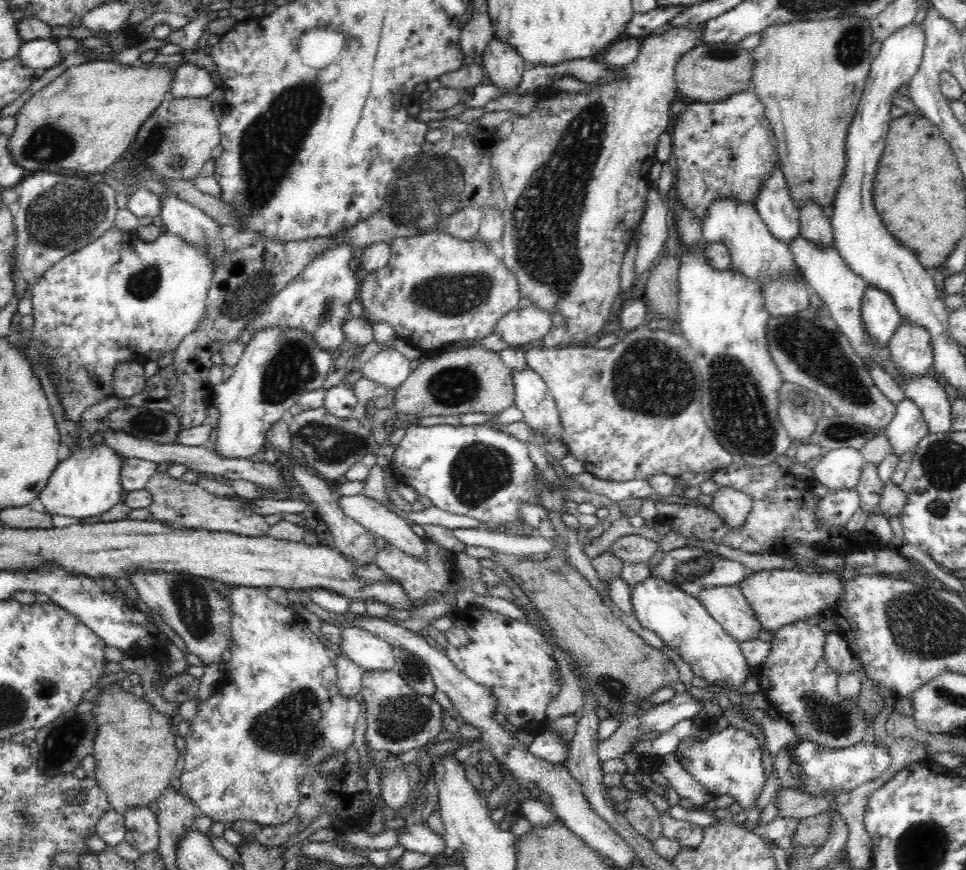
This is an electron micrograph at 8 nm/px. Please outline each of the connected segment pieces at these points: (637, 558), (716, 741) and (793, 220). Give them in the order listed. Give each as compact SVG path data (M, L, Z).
M622 536L618 538L607 549L615 558L624 564L645 564L648 563L659 551L661 546L654 540L646 539L642 536Z
M728 728L726 732L712 732L712 736L706 738L704 742L700 742L698 738L696 740L686 738L680 742L677 752L685 759L683 768L686 772L692 774L708 792L716 794L716 797L730 794L746 810L756 804L756 798L760 796L767 779L762 768L758 740L750 736L746 730Z
M779 160L778 167L774 168L774 172L770 172L770 178L766 184L762 185L762 190L758 193L756 209L770 233L788 246L800 234L800 213L791 200L789 188L787 188L785 178L782 176L782 171L780 171Z

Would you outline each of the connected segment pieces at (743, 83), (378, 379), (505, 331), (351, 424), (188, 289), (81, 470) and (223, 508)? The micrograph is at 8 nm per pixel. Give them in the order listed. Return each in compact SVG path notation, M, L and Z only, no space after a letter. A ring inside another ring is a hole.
M739 44L698 45L682 56L675 68L677 89L695 101L717 102L741 92L753 90L752 74L754 59L752 54Z
M397 349L384 350L364 363L360 371L366 379L387 391L396 390L412 372L410 361Z
M530 304L527 308L514 309L498 319L493 338L510 347L522 347L544 337L551 329L550 314Z
M325 407L298 413L289 425L289 433L293 448L303 452L307 466L318 470L320 476L324 476L325 480L332 484L342 481L345 472L366 455L376 455L383 467L389 467L394 452L394 445L388 440L382 444L376 441L370 433L370 428L363 421L354 417L338 420Z
M115 225L98 240L53 264L31 290L34 327L29 338L38 349L38 363L46 370L66 418L78 426L84 411L114 397L113 380L119 364L144 363L150 350L168 353L176 350L204 315L212 277L212 263L206 251L192 247L182 237L168 232L148 243L135 232L123 233Z
M84 444L82 447L64 457L51 472L46 486L39 494L40 502L46 513L52 516L82 519L100 516L108 512L123 498L120 484L122 457L118 452L104 444Z
M156 472L146 483L153 500L148 508L152 520L168 526L188 529L207 529L210 532L230 532L246 537L270 537L270 528L264 515L252 512L250 502L242 497L217 496L198 484L174 479L165 472Z

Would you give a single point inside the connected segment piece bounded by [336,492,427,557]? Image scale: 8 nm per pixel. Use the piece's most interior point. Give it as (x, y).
(370, 514)

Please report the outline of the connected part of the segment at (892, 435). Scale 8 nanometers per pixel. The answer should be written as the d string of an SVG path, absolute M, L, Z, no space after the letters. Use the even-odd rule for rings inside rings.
M902 399L895 404L895 413L886 430L890 452L900 461L910 460L922 438L928 435L928 427L916 403Z

